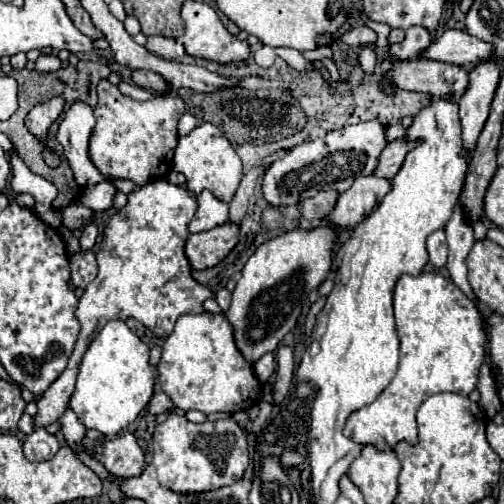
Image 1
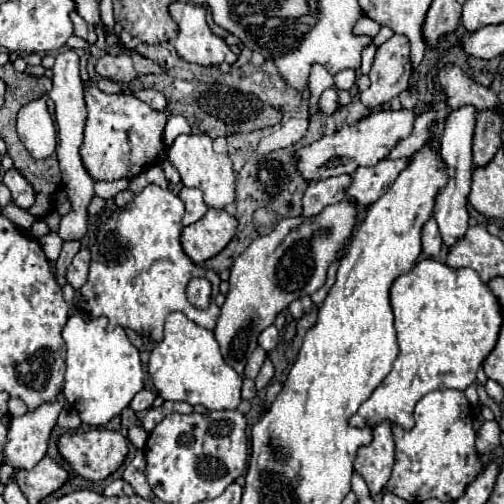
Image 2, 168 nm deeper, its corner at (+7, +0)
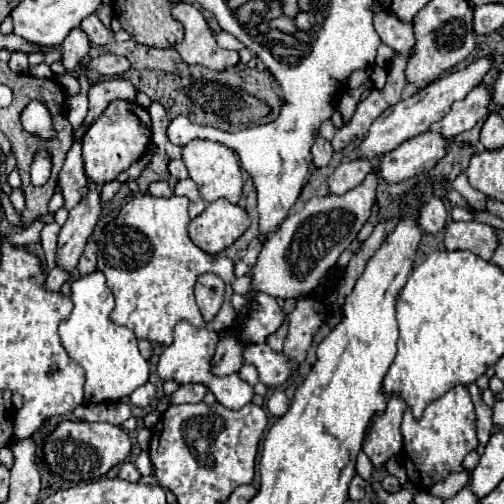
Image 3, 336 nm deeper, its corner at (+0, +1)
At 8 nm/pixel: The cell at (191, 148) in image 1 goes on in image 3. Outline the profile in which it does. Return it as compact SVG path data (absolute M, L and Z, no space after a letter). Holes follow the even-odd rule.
M192 140L186 146L182 146L182 160L188 168L190 178L200 186L200 196L206 202L216 202L218 198L226 198L232 204L238 204L244 182L242 182L242 170L240 170L234 150L218 142Z

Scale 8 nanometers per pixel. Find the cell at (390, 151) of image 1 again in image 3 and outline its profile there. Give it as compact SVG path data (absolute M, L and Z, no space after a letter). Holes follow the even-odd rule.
M476 86L468 96L460 102L454 102L450 112L432 124L428 130L440 134L446 140L454 140L458 134L476 126L478 120L488 116L488 108L492 104L492 94L486 86Z

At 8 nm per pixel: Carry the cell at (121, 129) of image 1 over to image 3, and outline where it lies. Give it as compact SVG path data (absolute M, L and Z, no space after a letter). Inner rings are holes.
M112 100L104 114L88 126L82 138L82 158L86 176L96 184L106 184L114 180L120 172L130 168L134 162L142 158L146 148L150 146L150 114L136 102L128 100Z

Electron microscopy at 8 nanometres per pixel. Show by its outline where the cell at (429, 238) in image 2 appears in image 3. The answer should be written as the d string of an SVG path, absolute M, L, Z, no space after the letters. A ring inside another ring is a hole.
M430 198L426 204L422 204L418 224L424 232L434 236L446 228L446 222L448 222L448 212L440 198Z

